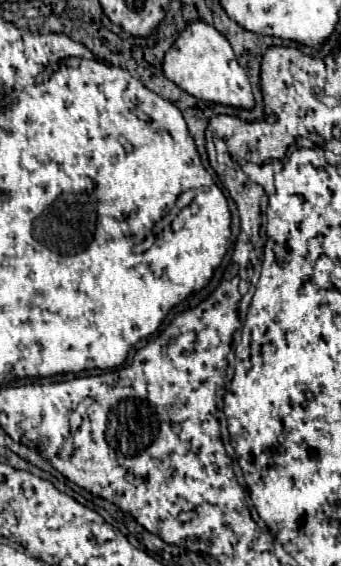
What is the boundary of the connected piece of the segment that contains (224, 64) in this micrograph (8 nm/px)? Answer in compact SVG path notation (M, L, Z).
M195 21L187 25L187 29L179 35L179 39L173 43L173 47L165 55L163 73L179 89L187 91L197 99L239 107L239 109L253 109L255 105L247 73L237 63L231 45L217 29L213 29L203 21Z

